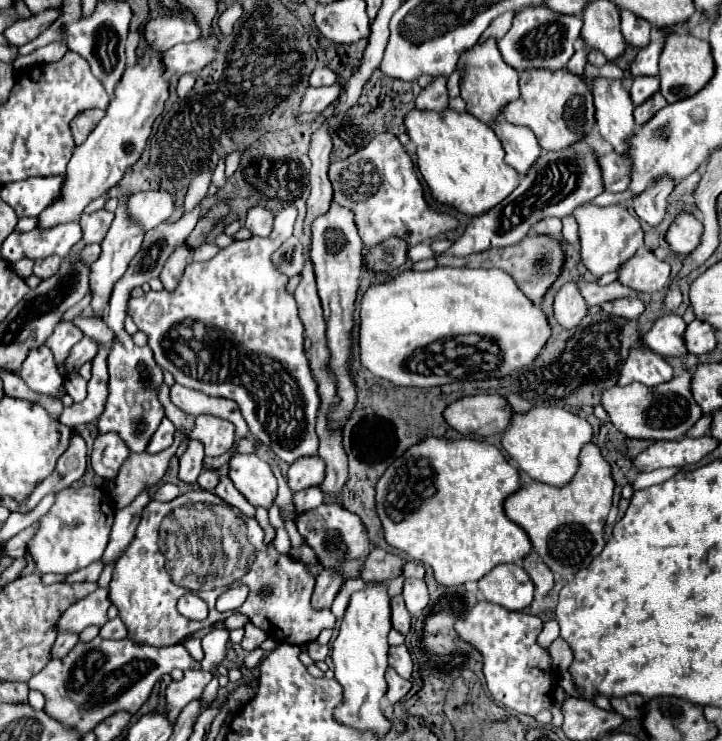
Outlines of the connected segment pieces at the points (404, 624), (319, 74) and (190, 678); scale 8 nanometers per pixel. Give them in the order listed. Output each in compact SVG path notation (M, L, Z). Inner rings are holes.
M402 595L392 597L392 627L398 629L398 631L404 633L404 635L406 635L408 629L410 629L410 613L408 613L408 609L406 609L406 605L404 605Z
M318 65L312 73L310 73L310 85L312 87L322 87L322 85L332 85L336 83L336 73L324 65Z
M184 671L184 677L180 681L172 681L166 687L166 717L170 725L176 723L180 711L190 701L194 701L194 697L202 695L210 679L212 675L208 671Z

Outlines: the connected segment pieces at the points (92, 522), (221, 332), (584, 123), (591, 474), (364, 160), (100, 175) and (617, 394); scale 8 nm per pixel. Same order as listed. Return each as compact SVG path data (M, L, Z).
M102 487L62 489L52 509L42 517L36 537L28 543L28 551L40 573L68 575L90 563L98 561L108 545L108 535L114 523L114 509L110 507L108 493Z
M292 205L282 209L274 219L274 233L270 237L234 241L230 247L220 249L220 253L210 261L188 263L174 293L164 289L148 291L138 299L130 299L128 305L128 315L134 319L138 329L148 335L148 345L156 363L170 371L176 383L184 387L236 401L252 435L286 463L318 453L318 437L314 433L318 391L304 355L304 327L298 317L296 299L286 291L288 277L280 273L272 261L272 253L292 237L296 217L298 211Z
M530 69L530 73L522 73L520 93L522 97L506 107L506 121L530 127L546 151L562 151L576 141L582 141L596 123L590 87L566 69L560 69L558 73L546 69Z
M590 443L582 449L580 469L570 485L558 489L546 483L532 481L504 501L506 515L518 523L530 537L534 551L542 561L558 575L574 575L586 567L604 549L604 523L612 509L614 479L608 461L600 455L600 449Z
M378 133L364 149L344 161L332 163L328 177L334 187L334 201L354 209L366 247L374 247L386 237L398 237L408 245L418 245L458 227L458 219L452 213L436 211L426 203L412 157L392 133Z
M158 53L152 55L148 67L136 63L136 67L128 67L124 71L124 77L116 85L114 99L108 105L106 117L96 125L90 137L74 149L64 175L60 195L56 197L56 201L52 201L50 207L46 207L38 215L38 229L50 229L62 223L78 221L90 201L94 201L100 195L106 195L108 189L122 179L126 169L130 169L140 159L146 141L150 137L152 123L162 113L166 99L168 99L168 79L162 73Z
M682 371L674 377L674 381L668 381L666 385L658 385L658 389L646 389L638 383L626 387L614 385L602 395L602 407L606 409L610 423L630 439L680 439L702 417L702 411L698 405L694 405L694 397L690 397L688 371Z

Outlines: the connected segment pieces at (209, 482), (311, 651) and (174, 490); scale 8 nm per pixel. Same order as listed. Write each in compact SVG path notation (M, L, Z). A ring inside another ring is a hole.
M226 465L216 469L216 471L202 471L202 475L198 477L198 485L200 489L206 489L206 491L214 491L214 487L218 485L218 477L226 473Z
M312 641L312 643L308 643L306 651L308 651L308 655L312 657L312 661L324 661L330 649L328 649L328 645L318 645L316 641Z
M164 483L164 485L160 485L158 491L154 493L154 499L158 499L158 501L172 501L172 499L176 499L178 495L180 495L180 489L178 489L176 485Z

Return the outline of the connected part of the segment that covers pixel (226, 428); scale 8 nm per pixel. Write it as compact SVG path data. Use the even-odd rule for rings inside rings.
M198 415L190 439L198 439L204 445L206 457L218 457L234 445L234 425L220 417Z

